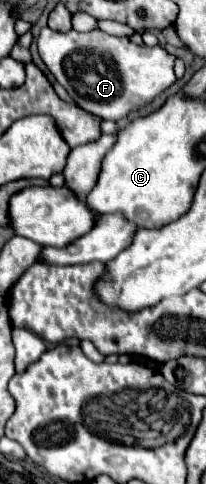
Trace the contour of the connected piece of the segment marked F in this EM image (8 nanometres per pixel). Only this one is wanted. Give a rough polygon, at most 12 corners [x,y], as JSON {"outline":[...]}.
{"outline":[[46,28],[38,54],[78,106],[118,120],[176,82],[140,34]]}

